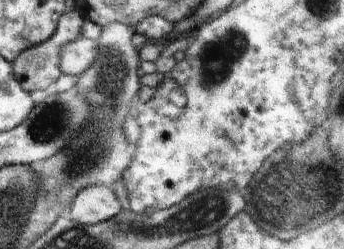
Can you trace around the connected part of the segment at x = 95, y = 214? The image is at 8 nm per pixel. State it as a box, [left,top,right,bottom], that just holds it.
[71,184,123,225]

